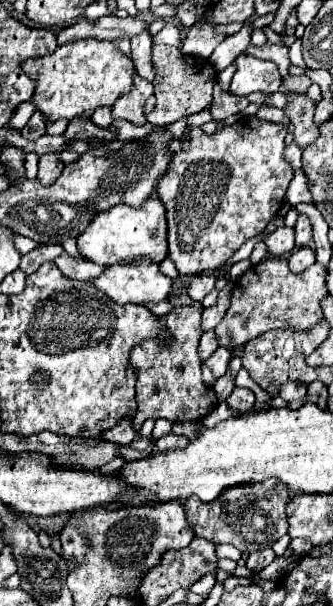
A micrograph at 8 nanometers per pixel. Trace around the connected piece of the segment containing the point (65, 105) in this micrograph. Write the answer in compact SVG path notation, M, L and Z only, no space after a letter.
M81 39L75 43L59 45L53 53L39 59L27 59L21 63L23 71L37 81L33 101L45 119L87 119L97 107L111 107L113 101L133 89L135 65L117 49L115 41Z

